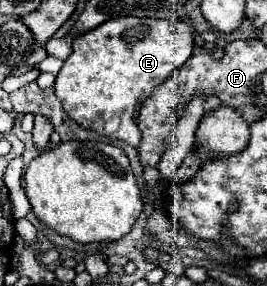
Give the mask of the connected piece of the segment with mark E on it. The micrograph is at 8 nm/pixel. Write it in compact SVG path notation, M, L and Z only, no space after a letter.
M118 17L110 19L104 25L76 37L72 41L72 53L64 61L60 73L56 75L54 91L56 97L62 101L64 111L84 129L96 131L105 137L112 137L118 141L126 141L134 149L138 149L140 143L140 129L138 129L138 113L142 103L152 95L152 91L162 85L166 79L170 79L174 73L180 71L180 67L188 61L192 55L194 45L194 29L190 27L192 39L166 39L168 33L176 31L188 31L188 23L178 19L140 19L140 17Z

